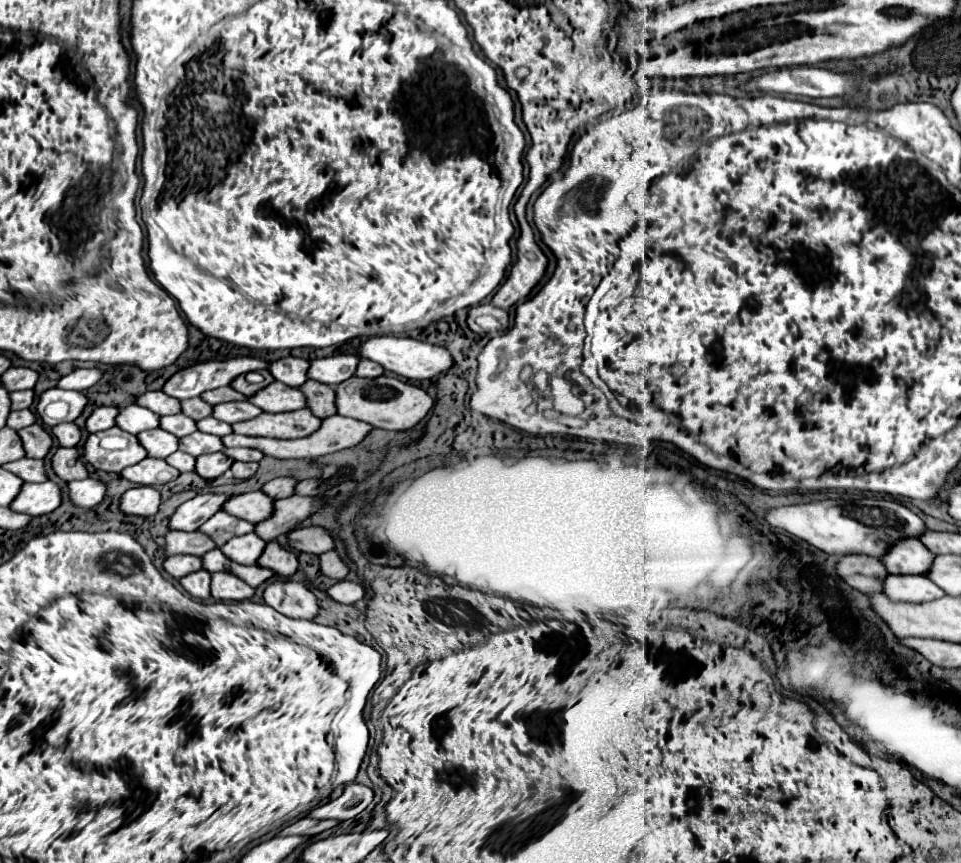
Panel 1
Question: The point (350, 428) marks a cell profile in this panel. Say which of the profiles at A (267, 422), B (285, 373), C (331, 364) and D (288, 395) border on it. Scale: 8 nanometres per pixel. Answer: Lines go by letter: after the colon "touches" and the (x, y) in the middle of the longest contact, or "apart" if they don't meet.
A: touches (280, 438)
B: apart
C: apart
D: apart

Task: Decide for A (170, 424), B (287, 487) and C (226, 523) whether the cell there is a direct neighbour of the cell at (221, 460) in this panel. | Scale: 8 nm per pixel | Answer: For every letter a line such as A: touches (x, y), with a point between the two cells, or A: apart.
A: apart
B: apart
C: apart

